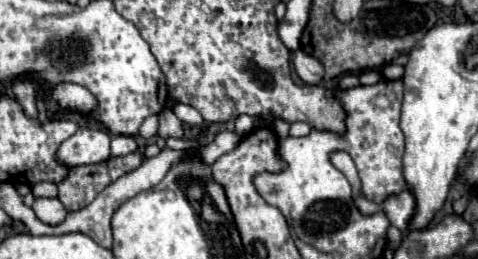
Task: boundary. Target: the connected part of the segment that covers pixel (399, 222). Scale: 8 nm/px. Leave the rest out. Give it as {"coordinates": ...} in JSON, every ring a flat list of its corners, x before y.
{"coordinates":[[404,190,400,194,388,196,382,204,378,204,378,208,384,210,384,214,388,216,388,220,396,228,404,230,406,224,408,224,408,220,410,220,410,216,414,214,414,196,412,196,412,192]]}

